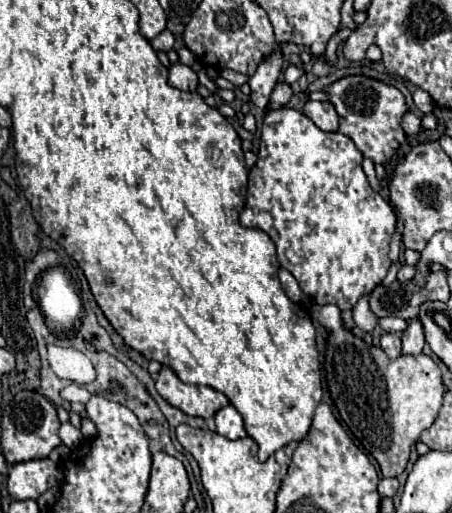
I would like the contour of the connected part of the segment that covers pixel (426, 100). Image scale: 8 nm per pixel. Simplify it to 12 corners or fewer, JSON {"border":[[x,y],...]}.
{"border":[[418,88],[412,97],[425,114],[432,112],[434,102],[426,91]]}

